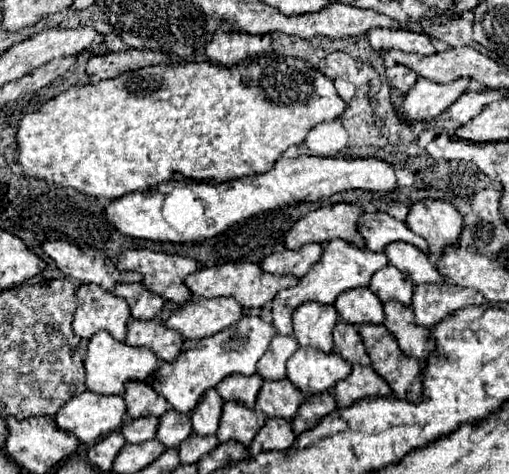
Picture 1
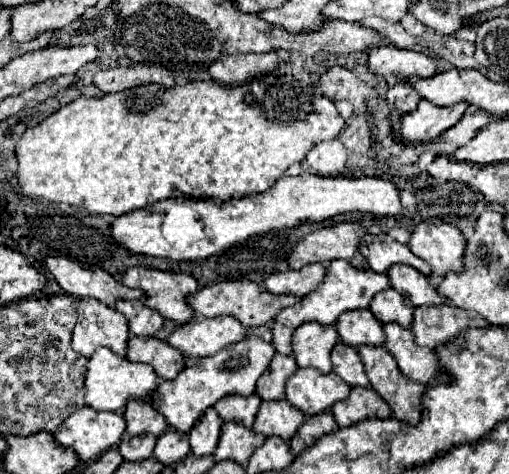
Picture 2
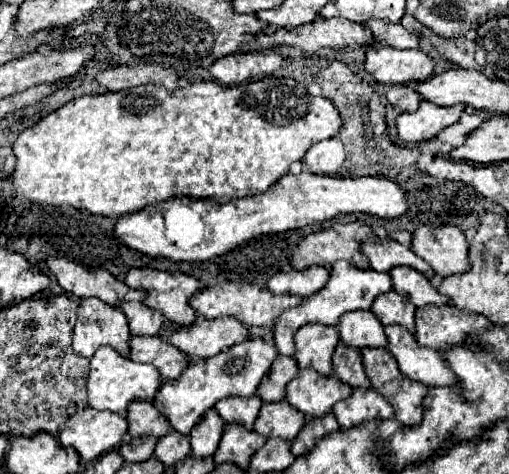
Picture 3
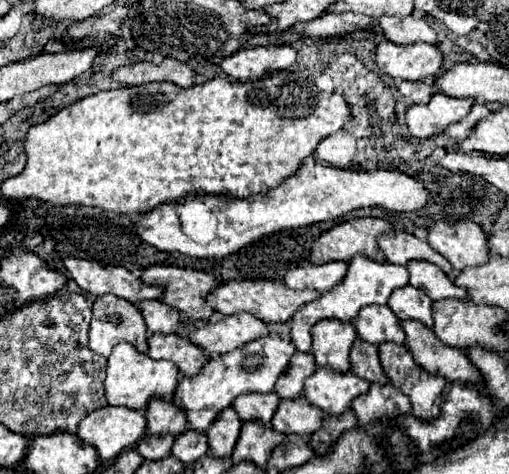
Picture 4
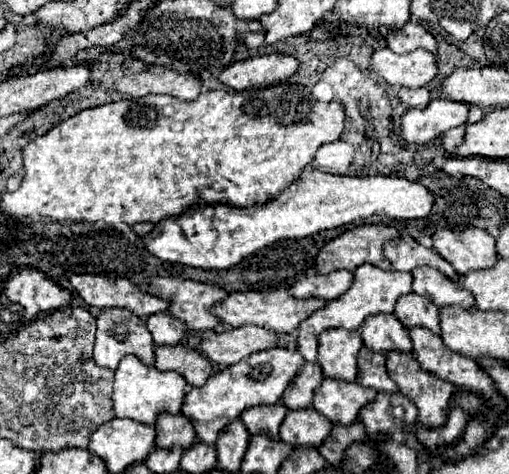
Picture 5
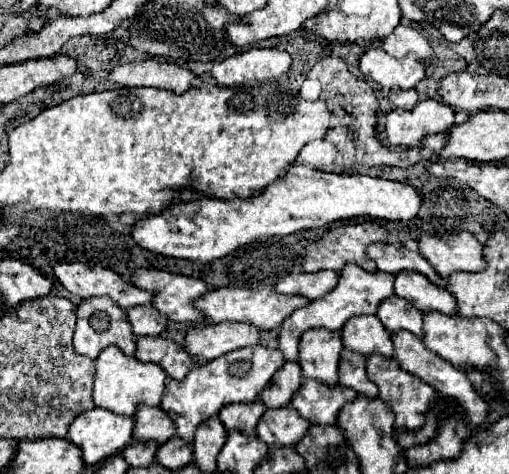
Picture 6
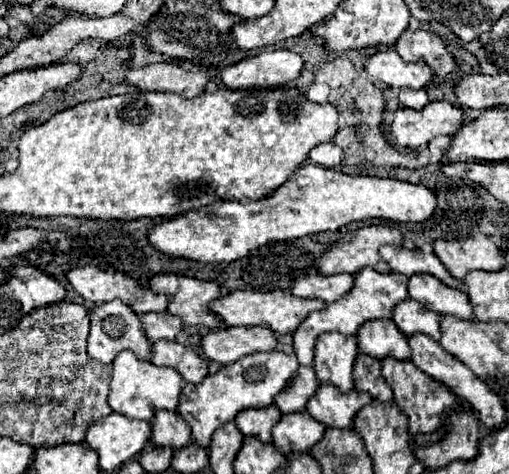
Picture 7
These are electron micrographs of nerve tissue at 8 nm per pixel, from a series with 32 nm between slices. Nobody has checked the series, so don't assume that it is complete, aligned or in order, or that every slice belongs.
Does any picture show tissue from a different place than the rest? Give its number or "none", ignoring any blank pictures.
none

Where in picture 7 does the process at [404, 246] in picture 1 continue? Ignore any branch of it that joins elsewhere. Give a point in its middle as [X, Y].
[438, 298]

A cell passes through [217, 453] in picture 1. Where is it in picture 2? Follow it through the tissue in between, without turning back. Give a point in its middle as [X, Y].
[225, 472]

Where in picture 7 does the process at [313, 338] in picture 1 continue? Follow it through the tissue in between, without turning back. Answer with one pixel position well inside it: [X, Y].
[335, 355]

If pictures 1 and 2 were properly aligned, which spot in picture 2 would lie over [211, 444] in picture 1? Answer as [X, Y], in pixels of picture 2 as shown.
[208, 462]

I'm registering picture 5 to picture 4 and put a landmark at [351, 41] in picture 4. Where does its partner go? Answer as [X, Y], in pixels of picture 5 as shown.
[348, 48]

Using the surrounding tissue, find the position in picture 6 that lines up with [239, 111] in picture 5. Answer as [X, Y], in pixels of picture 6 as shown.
[227, 105]

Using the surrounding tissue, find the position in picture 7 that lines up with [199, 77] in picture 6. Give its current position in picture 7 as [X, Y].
[209, 81]

